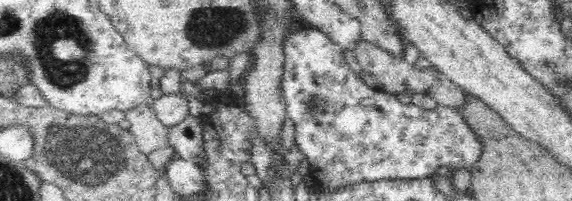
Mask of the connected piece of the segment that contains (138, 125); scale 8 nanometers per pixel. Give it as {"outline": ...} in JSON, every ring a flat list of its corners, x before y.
{"outline":[[145,102,125,111,125,116,143,153,149,155,160,148,169,147,168,126,157,118,154,108,149,104]]}

